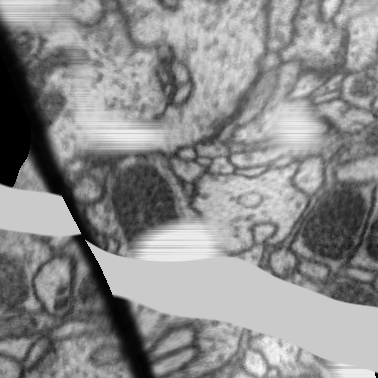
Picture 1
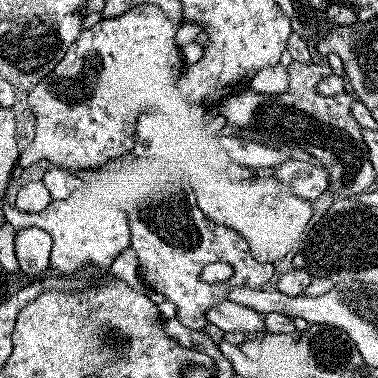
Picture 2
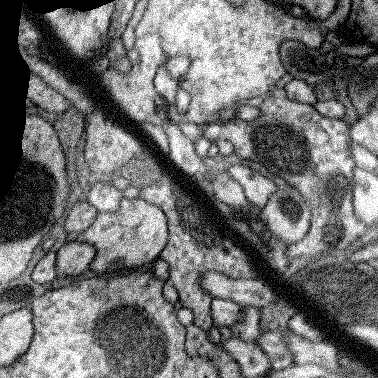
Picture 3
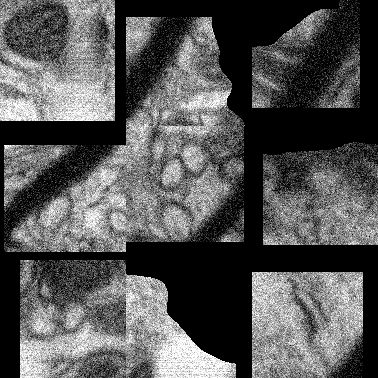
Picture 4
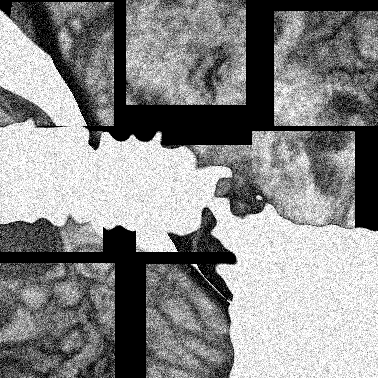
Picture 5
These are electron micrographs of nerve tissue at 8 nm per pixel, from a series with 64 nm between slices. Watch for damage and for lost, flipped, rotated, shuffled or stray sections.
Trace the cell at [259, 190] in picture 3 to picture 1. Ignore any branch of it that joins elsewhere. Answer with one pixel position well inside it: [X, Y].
[247, 160]

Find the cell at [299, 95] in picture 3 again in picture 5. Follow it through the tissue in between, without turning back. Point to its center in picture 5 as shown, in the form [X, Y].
[94, 73]

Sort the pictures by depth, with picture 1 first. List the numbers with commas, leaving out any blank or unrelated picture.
1, 5, 4, 2, 3

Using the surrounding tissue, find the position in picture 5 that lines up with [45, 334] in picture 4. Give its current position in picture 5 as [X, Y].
[61, 306]

